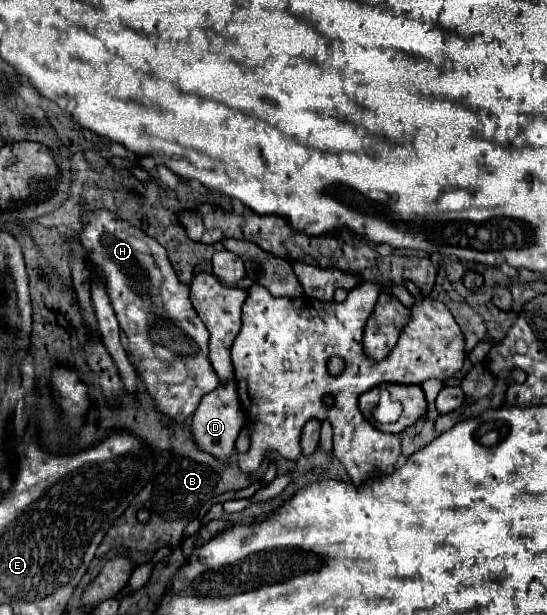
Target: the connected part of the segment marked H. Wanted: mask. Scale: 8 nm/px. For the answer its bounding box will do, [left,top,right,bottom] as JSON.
[80,210,218,422]

